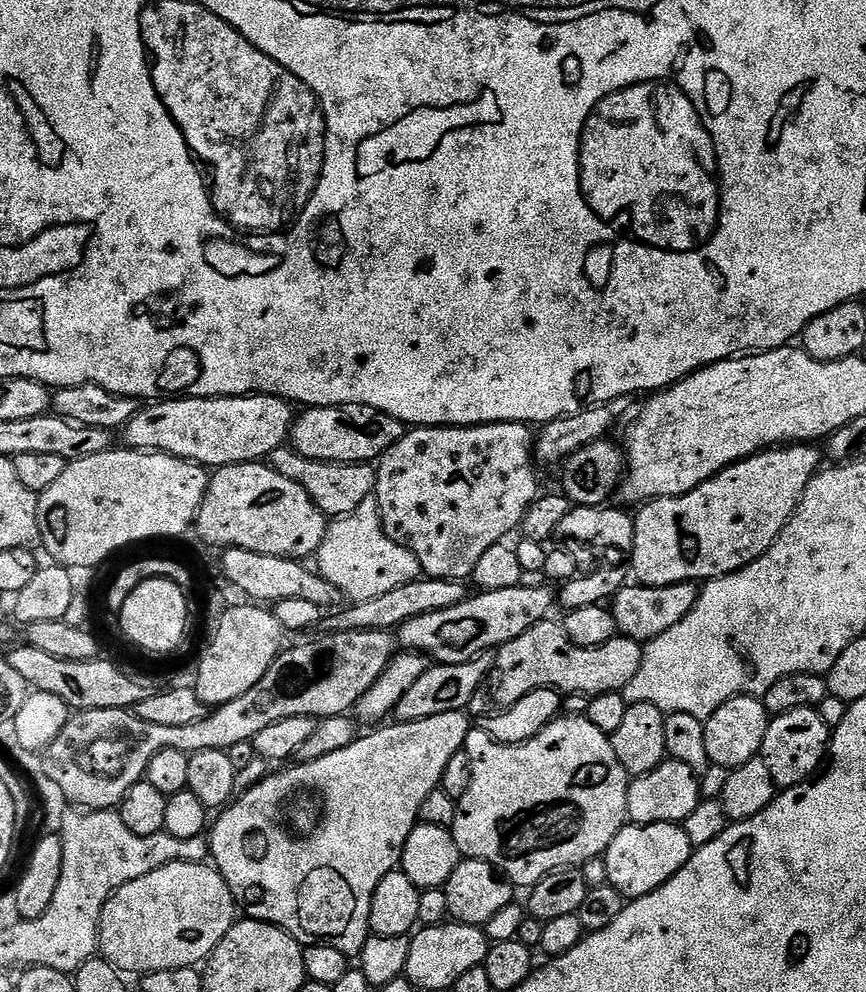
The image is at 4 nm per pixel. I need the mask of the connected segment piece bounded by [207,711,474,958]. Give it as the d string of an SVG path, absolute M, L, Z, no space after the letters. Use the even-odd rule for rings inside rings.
M467 711L434 714L434 718L405 724L392 722L387 726L380 726L369 731L372 732L369 736L361 735L350 746L346 746L346 750L334 750L334 754L326 754L326 758L306 760L281 767L284 768L281 772L273 771L264 780L258 781L253 788L248 788L237 795L217 815L221 815L217 820L215 817L210 828L210 835L207 837L211 863L230 886L232 897L236 899L237 905L243 911L245 908L248 911L245 913L253 920L264 920L267 924L276 924L280 928L285 928L302 946L325 944L334 946L334 950L342 950L342 954L350 958L359 957L362 946L368 941L370 935L368 923L374 890L378 890L378 882L382 882L382 878L386 878L386 874L390 874L399 865L402 850L406 846L406 838L410 838L410 834L419 821L422 801L433 790L440 787L440 779L446 770L446 762L450 762L450 758L454 758L454 754L458 754L463 749L468 733L473 727L473 721Z

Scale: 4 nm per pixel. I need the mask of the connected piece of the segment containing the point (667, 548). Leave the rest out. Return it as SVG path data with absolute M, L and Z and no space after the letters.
M789 442L783 446L768 449L767 452L756 452L752 456L747 456L745 460L740 460L732 464L729 468L723 468L717 476L711 476L706 482L702 482L694 490L690 490L681 496L659 496L657 500L649 500L639 509L640 513L635 513L634 519L634 542L630 553L630 572L639 583L646 586L670 586L671 584L686 584L689 582L707 582L716 580L720 576L729 576L732 572L742 570L750 562L757 560L764 551L778 539L780 532L790 522L790 518L795 514L796 507L800 505L802 494L806 486L817 472L821 471L819 447L813 446L808 442Z

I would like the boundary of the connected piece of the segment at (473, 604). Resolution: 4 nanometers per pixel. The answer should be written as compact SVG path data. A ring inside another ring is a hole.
M532 584L529 588L477 591L454 606L446 606L430 614L418 614L418 618L410 618L401 624L398 644L401 649L410 652L423 652L436 664L461 664L473 660L475 656L485 655L489 651L487 648L498 650L506 642L518 638L518 634L526 634L530 626L549 619L551 612L548 611L552 604L554 608L557 600L555 591L551 592L540 584Z

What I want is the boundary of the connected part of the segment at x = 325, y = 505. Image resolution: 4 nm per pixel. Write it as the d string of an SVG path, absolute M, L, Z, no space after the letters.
M291 446L270 450L266 463L268 467L278 470L278 474L282 474L284 478L298 482L298 486L302 486L306 494L310 494L312 501L328 518L345 516L358 510L358 505L366 502L366 498L373 496L376 491L376 468L371 463L331 464L306 458Z

